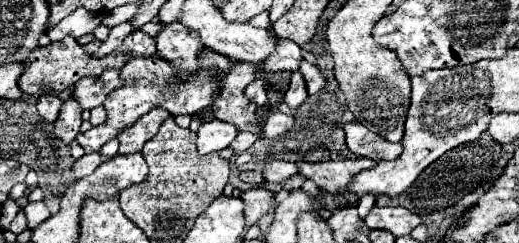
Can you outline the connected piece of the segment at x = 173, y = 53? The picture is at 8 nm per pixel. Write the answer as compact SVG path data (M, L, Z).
M164 24L164 28L156 34L156 56L174 62L180 74L192 74L198 68L196 56L206 48L198 34L184 28L182 24Z

